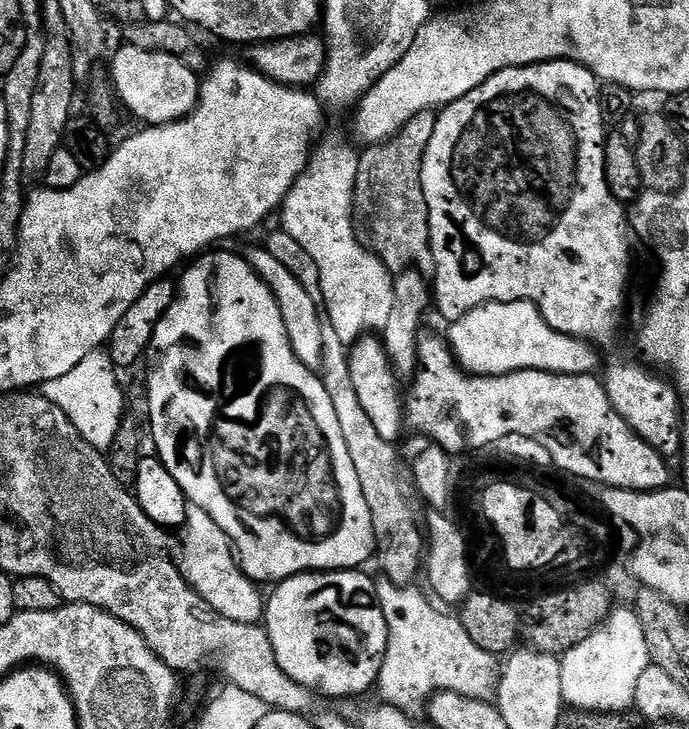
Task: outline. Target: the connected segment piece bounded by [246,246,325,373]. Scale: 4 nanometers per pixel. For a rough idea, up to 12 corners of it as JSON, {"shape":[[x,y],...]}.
{"shape":[[267,246],[246,252],[282,310],[294,358],[322,369],[321,305]]}

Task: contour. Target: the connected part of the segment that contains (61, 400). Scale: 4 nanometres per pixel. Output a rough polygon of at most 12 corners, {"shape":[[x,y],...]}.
{"shape":[[107,351],[39,385],[101,450],[125,419],[118,369]]}

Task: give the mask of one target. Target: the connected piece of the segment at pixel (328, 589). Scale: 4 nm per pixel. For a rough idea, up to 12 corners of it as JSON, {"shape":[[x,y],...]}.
{"shape":[[364,570],[279,581],[262,624],[316,698],[379,681],[388,645]]}

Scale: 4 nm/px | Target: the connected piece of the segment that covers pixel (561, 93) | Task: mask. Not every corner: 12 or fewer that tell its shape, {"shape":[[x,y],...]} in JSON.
{"shape":[[496,72],[422,162],[434,308],[619,338],[593,72]]}

